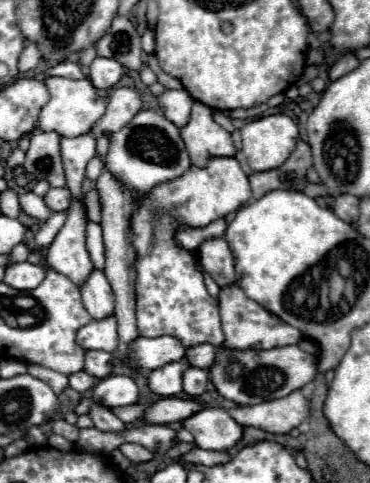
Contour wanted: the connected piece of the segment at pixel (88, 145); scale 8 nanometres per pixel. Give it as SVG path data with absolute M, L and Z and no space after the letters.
M82 134L82 136L76 136L76 138L60 138L60 146L62 146L62 164L64 164L64 172L66 172L66 180L68 180L68 188L70 192L74 194L76 202L82 200L84 204L84 198L80 196L80 184L82 180L86 178L86 164L90 158L96 156L96 138L92 134Z

